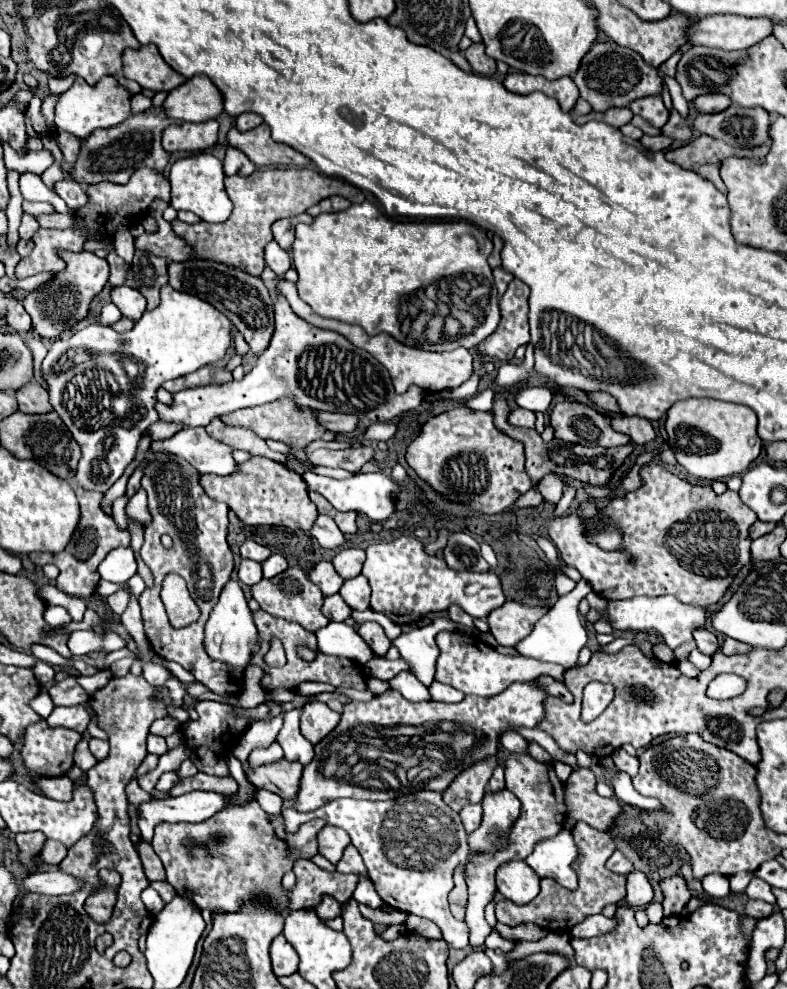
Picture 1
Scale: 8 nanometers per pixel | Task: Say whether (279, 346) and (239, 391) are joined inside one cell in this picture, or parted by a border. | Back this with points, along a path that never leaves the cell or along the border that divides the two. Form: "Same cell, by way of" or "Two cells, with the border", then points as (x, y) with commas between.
Same cell, by way of (275, 352)

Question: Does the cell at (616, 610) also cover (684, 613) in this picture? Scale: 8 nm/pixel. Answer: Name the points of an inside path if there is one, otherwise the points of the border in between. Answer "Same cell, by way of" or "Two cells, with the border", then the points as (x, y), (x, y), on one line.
Same cell, by way of (650, 610)

